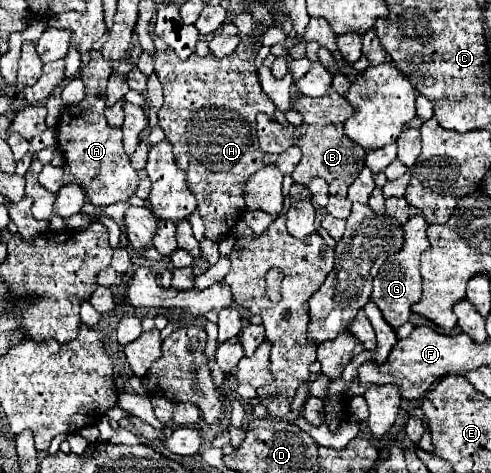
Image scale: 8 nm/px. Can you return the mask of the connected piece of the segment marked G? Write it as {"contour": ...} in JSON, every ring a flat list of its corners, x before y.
{"contour":[[422,214,412,216,406,224,404,224,404,242,402,242,402,250,398,250,396,254,392,254,382,268,378,270,376,278,374,278,374,288,372,288,372,300,374,304,382,310,386,322,392,328,398,328,400,324,404,324,410,316,410,306,414,302,418,302,420,294,422,294,422,276,420,276,420,256,424,250,430,248,428,236,426,236,426,220]]}

